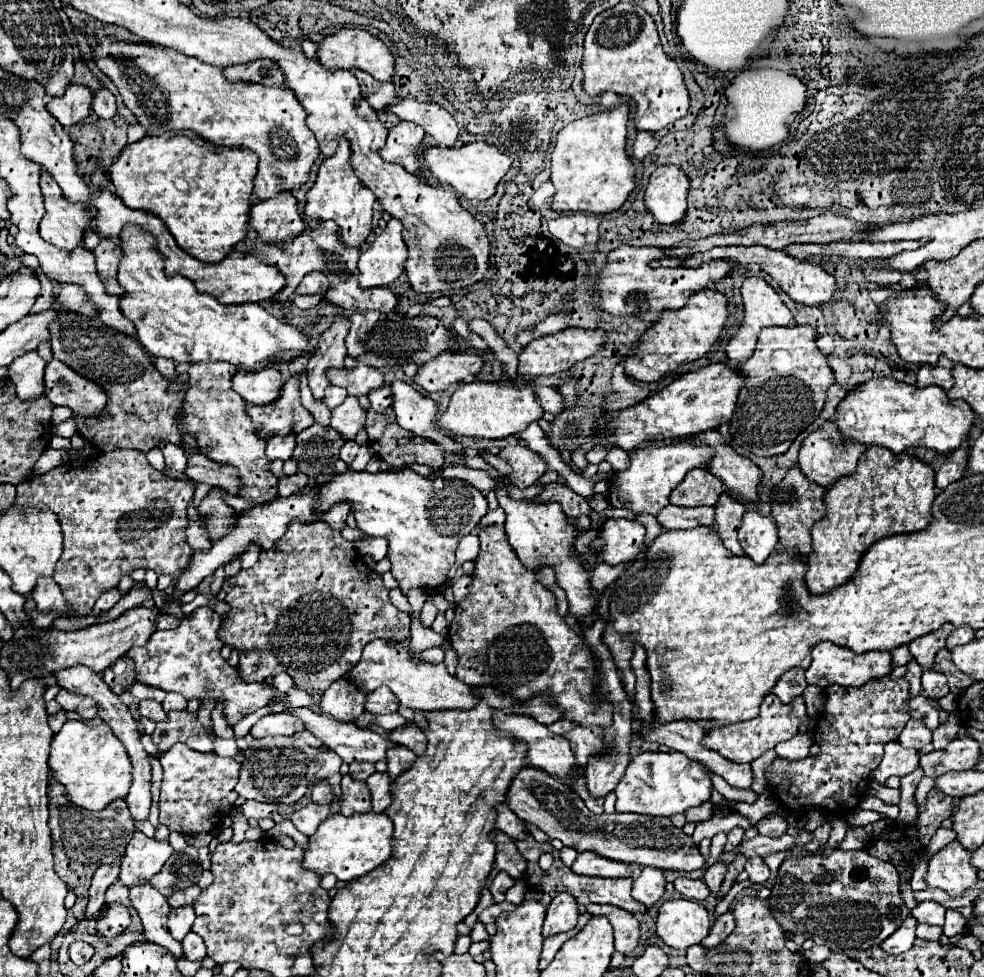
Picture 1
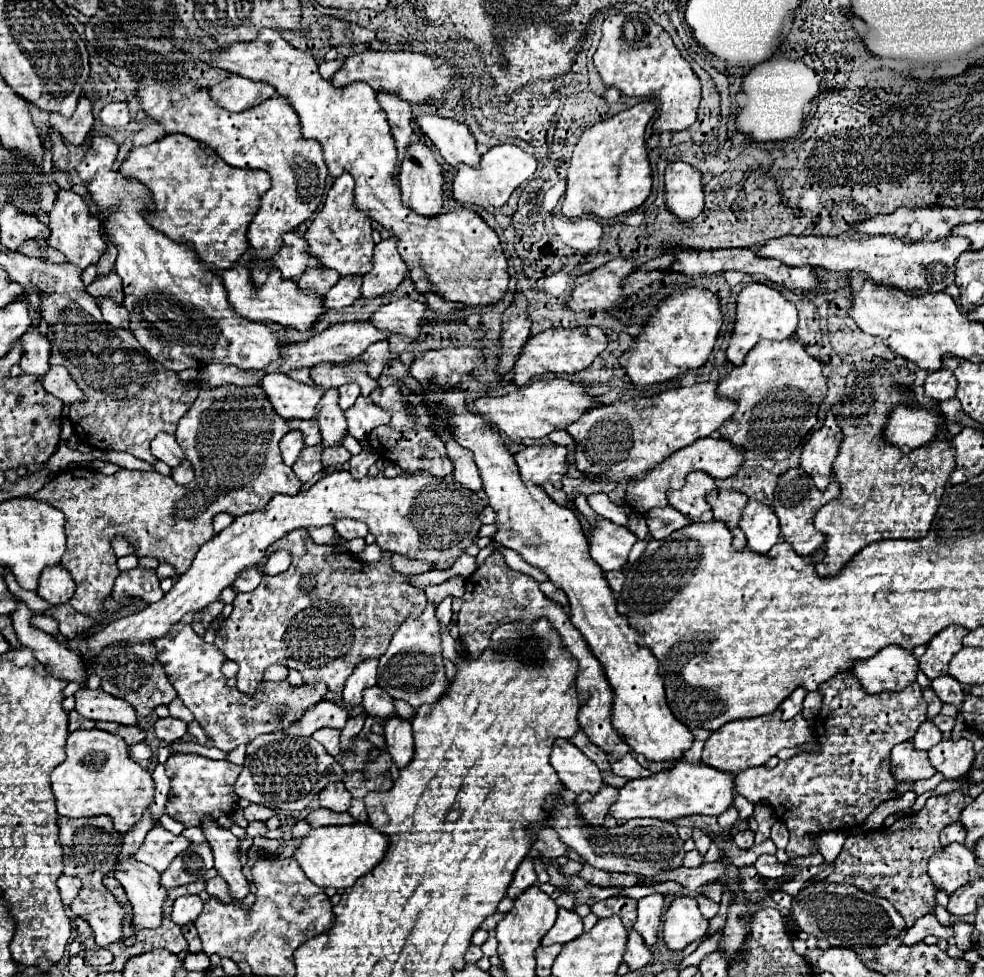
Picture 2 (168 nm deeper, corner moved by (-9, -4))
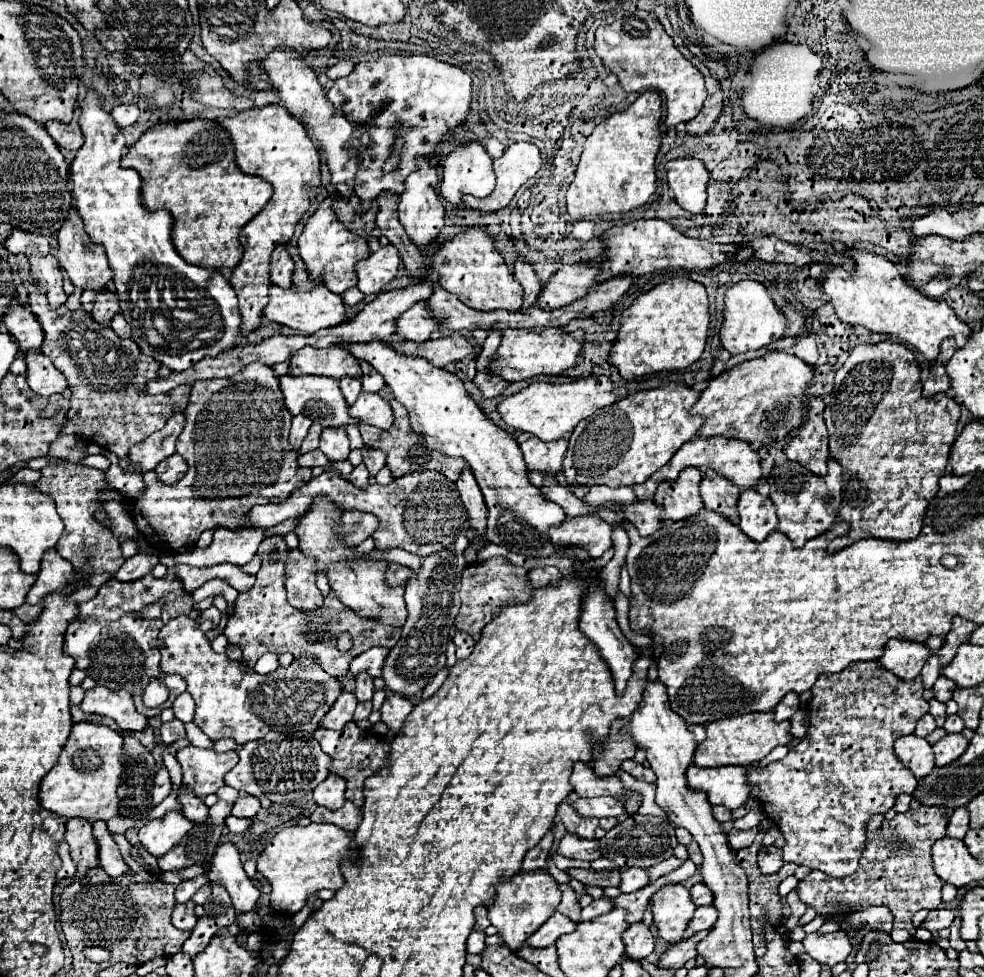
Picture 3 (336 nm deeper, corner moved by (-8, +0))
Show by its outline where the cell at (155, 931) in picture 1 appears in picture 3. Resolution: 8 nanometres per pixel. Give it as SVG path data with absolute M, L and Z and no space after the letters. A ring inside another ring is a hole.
M95 821L93 823L93 833L99 841L99 861L101 861L101 867L105 869L105 873L111 875L111 877L121 877L121 875L131 873L129 865L121 857L117 843L113 841L113 837L107 829L107 823L105 821Z

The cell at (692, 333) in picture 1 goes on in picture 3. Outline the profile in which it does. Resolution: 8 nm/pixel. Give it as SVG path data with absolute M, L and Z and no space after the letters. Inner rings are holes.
M673 277L643 293L623 311L621 329L611 349L611 363L623 379L659 371L681 371L695 363L709 333L709 301L701 283L687 277Z

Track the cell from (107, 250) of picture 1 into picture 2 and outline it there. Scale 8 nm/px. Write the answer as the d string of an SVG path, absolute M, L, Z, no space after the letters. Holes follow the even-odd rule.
M114 271L108 277L98 277L92 285L86 287L86 291L90 295L94 295L98 301L100 301L100 297L108 297L108 299L118 301L118 303L122 303L122 299L124 299L120 277Z

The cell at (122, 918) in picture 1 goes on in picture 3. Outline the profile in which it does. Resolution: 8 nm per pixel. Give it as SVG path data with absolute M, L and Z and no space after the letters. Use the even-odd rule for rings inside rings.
M83 817L67 819L65 841L71 847L71 859L77 867L77 877L99 867L99 841L93 837L93 825Z

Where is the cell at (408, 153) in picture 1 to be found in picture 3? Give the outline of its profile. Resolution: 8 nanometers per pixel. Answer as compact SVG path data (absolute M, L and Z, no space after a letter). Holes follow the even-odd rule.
M417 157L417 169L405 179L405 191L401 195L401 203L399 203L399 221L403 223L407 235L411 237L411 241L415 245L427 245L431 241L437 239L441 227L443 227L443 203L441 203L441 195L437 193L437 171L435 167L429 163L429 159L425 157Z

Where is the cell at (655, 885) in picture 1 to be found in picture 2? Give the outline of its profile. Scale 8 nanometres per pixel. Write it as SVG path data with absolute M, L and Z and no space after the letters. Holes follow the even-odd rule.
M660 893L648 895L638 901L638 919L634 923L634 929L638 931L638 935L644 939L644 943L648 947L652 947L658 939L656 935L658 935L658 927L662 923L660 921L662 909L664 909L664 897Z

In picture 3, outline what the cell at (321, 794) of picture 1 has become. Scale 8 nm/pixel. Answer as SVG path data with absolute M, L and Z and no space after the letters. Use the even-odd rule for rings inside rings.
M329 773L327 781L319 783L313 789L313 799L317 805L323 805L327 809L339 809L345 803L345 781L343 777Z

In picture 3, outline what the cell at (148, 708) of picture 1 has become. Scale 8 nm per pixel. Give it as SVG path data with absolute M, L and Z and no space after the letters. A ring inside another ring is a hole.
M173 719L169 723L163 723L159 733L161 733L161 741L165 745L169 745L169 743L175 743L175 741L185 737L185 727L183 727L183 723L179 719Z

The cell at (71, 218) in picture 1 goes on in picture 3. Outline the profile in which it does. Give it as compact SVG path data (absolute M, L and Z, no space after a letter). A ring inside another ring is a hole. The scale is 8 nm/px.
M71 207L69 215L63 219L63 227L59 229L57 237L59 237L59 247L57 247L55 257L59 259L59 265L67 271L71 283L75 287L81 287L81 289L95 289L95 291L105 289L107 283L113 277L113 273L109 269L109 263L107 263L105 249L103 249L103 245L95 245L87 237L87 233L83 229L83 221L81 221L81 217L79 217L75 207Z

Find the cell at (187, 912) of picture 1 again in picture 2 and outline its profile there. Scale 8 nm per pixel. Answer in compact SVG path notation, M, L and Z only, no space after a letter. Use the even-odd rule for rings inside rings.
M184 895L180 899L174 901L174 911L172 911L172 921L178 923L180 927L190 923L190 921L196 921L196 917L200 915L202 911L202 901L198 895Z

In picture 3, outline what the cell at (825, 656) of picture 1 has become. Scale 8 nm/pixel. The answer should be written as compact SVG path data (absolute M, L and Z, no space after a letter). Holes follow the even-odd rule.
M895 639L885 645L883 655L877 659L877 663L897 675L901 681L913 681L929 655L931 651L923 643Z

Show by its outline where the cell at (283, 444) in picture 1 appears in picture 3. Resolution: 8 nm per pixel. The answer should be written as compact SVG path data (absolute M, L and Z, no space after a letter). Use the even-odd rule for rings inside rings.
M303 415L293 417L293 425L291 425L291 433L289 433L289 443L291 443L293 451L299 451L309 427L311 427L311 421L307 417L303 417Z

